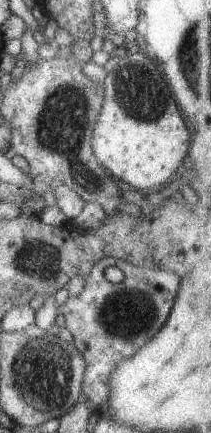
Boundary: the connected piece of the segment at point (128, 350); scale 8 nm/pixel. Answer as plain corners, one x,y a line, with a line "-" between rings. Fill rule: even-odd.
110,256
93,261
83,278
81,292
67,297
59,306
58,313
65,319
65,329
73,337
73,347
85,363
80,391
92,408
98,408
109,401
111,373
137,349
149,343
149,339
165,323
180,279
169,271
133,267
-
109,266
115,266
123,273
122,281
113,284
104,278
104,270

